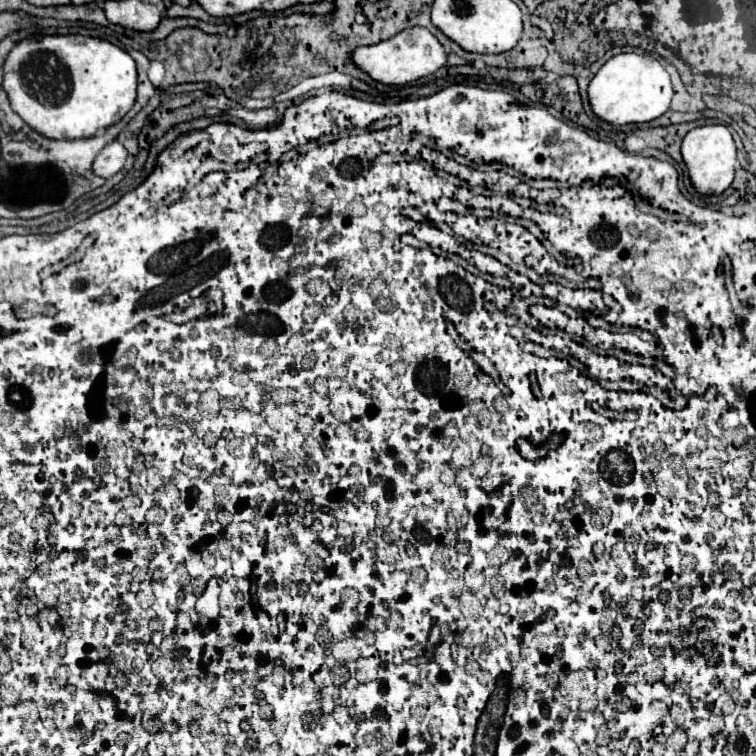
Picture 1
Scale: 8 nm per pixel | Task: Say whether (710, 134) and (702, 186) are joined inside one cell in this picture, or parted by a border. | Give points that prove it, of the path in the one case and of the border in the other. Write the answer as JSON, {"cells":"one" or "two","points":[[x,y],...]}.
{"cells":"one","points":[[710,160]]}

